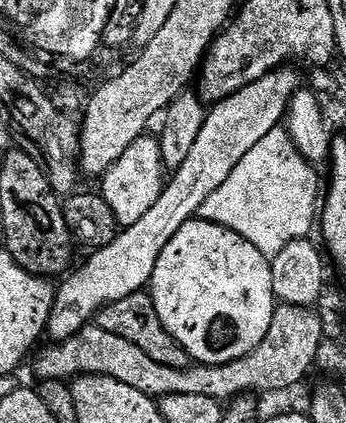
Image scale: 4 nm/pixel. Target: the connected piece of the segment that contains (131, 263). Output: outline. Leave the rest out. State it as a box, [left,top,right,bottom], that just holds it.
[48,67,303,342]

